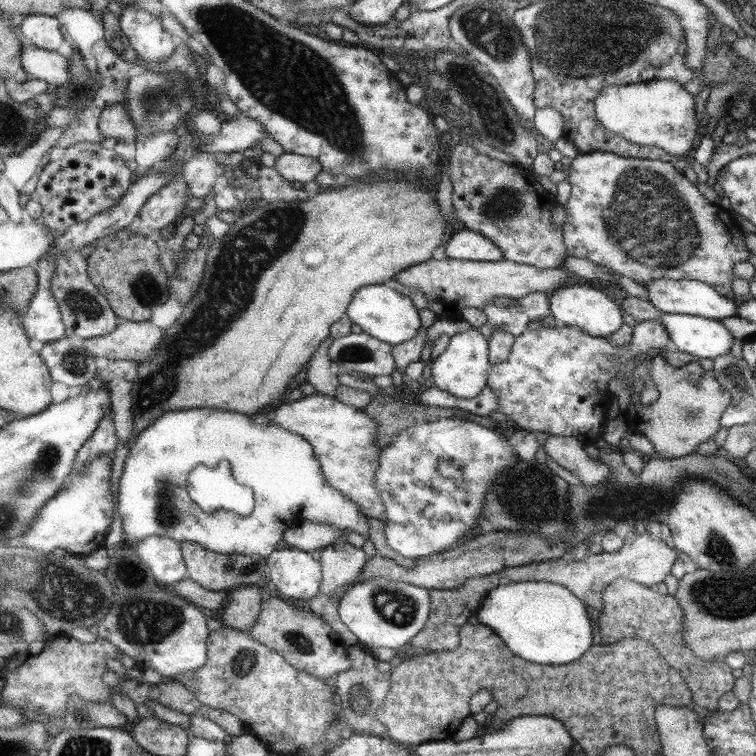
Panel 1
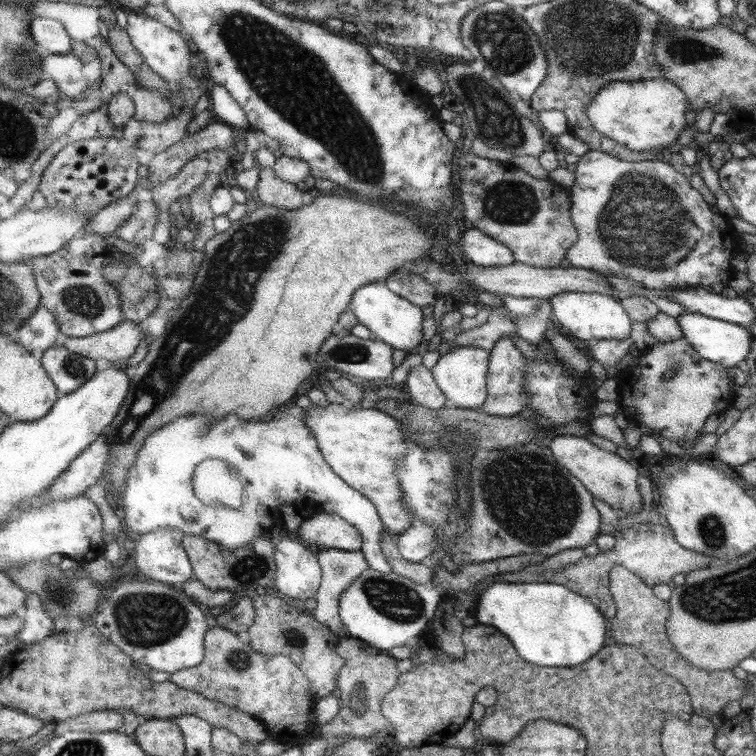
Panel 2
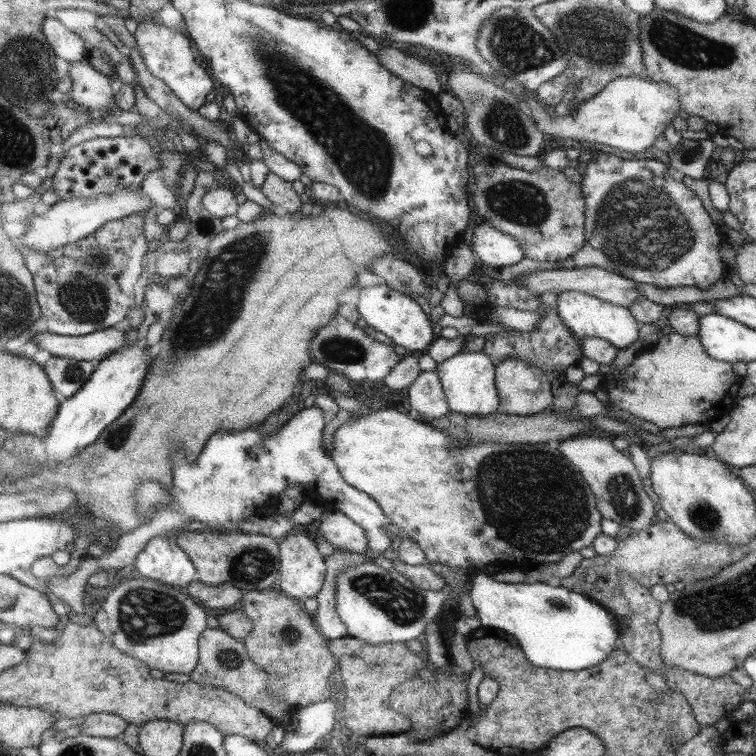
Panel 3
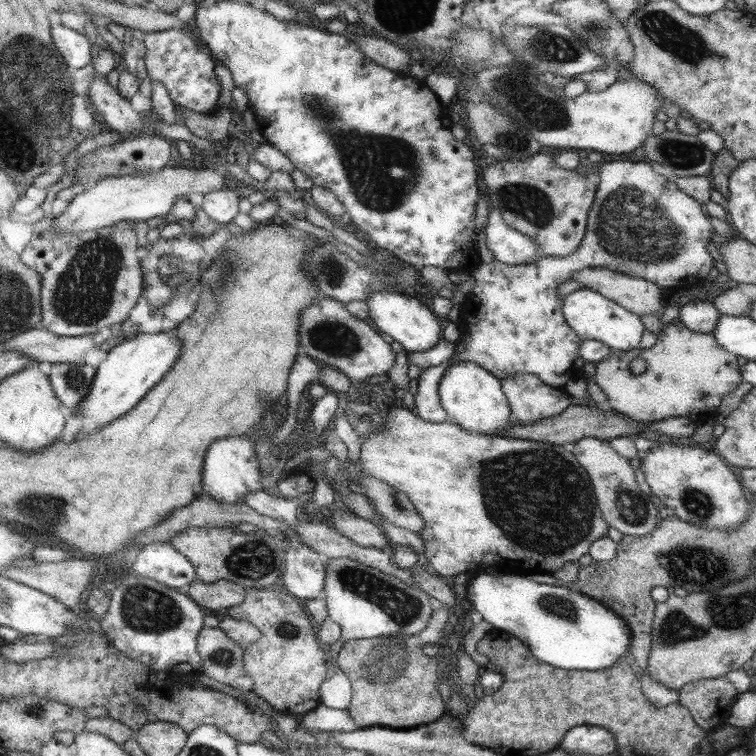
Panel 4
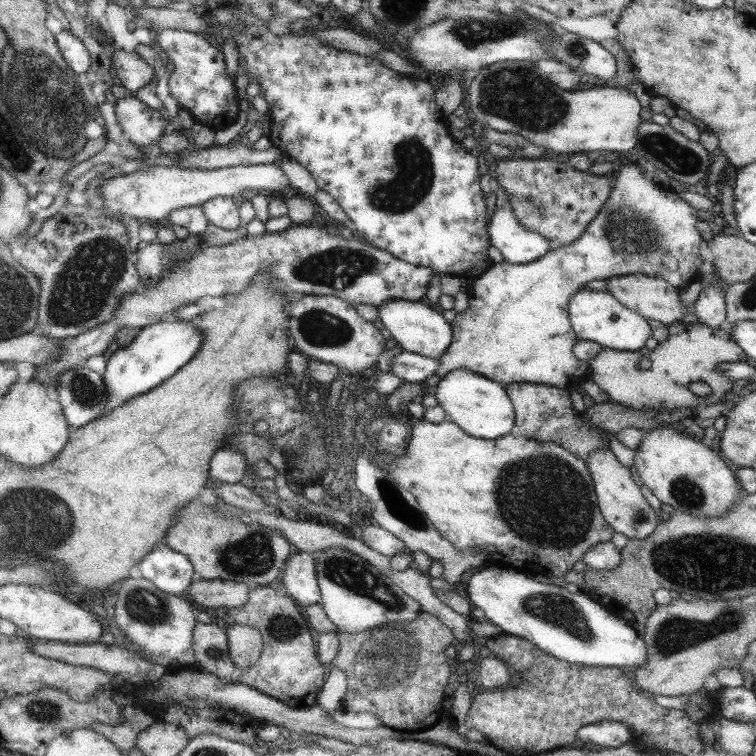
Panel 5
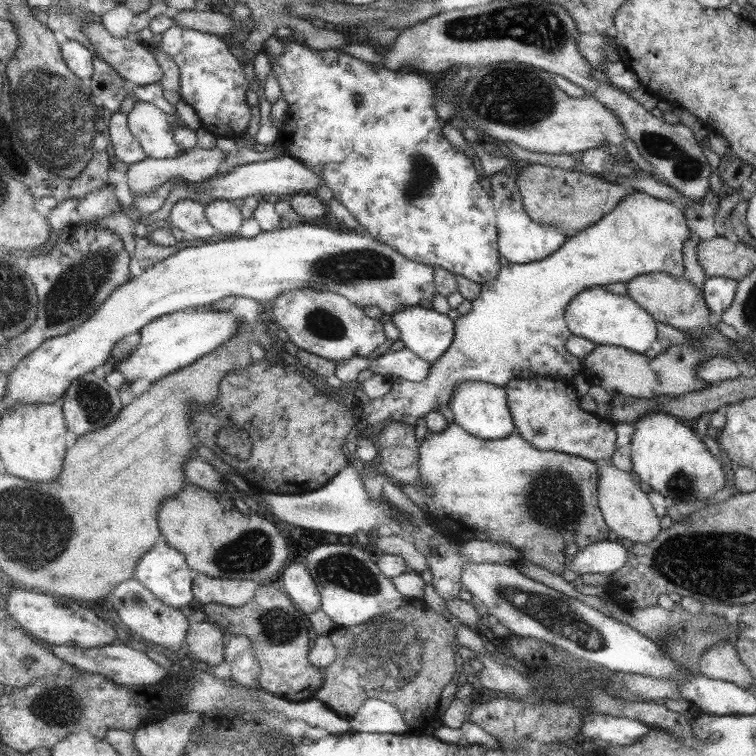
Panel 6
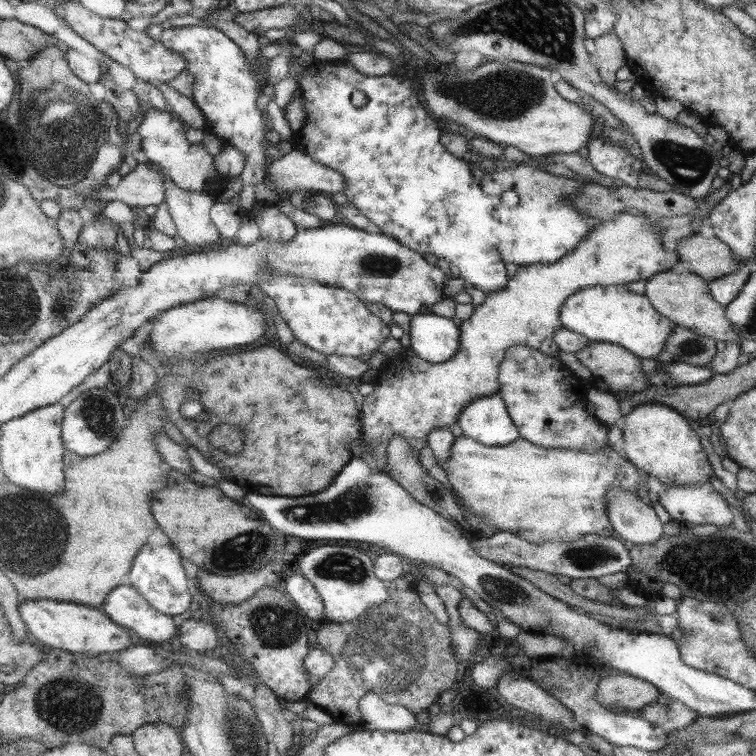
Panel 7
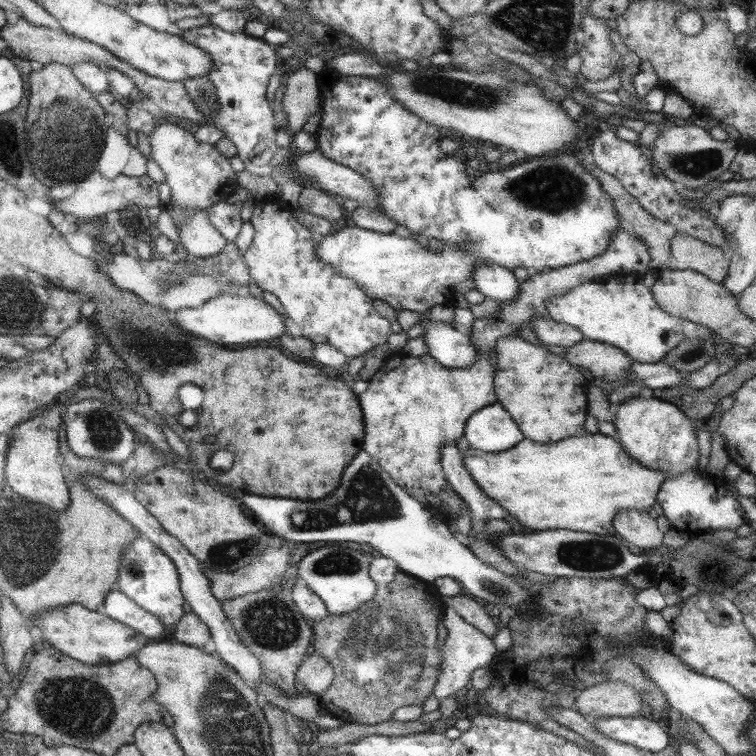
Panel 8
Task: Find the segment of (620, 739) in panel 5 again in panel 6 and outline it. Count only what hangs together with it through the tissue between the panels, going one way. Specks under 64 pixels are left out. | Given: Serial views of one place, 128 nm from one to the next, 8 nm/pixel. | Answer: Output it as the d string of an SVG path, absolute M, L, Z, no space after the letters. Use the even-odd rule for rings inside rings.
M590 712L584 716L580 739L599 738L612 746L632 745L639 742L650 728L642 722L629 718L615 718L607 714Z

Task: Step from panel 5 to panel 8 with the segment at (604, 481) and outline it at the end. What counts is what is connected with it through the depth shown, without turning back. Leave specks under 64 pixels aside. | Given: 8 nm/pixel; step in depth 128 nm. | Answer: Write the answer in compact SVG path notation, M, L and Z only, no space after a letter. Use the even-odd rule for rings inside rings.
M619 509L614 514L614 527L617 536L637 548L659 550L662 547L662 533L647 511Z

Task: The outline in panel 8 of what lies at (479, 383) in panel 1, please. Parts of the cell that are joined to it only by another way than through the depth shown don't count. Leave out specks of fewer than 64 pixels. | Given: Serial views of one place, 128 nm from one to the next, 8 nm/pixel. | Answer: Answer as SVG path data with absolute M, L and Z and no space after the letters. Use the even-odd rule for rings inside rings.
M497 400L474 412L467 419L466 429L462 433L468 447L492 452L501 452L513 448L525 436Z

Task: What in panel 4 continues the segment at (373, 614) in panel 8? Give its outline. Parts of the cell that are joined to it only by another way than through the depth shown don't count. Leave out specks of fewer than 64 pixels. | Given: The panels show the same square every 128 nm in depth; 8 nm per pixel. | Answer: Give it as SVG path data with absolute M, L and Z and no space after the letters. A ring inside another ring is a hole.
M439 604L427 627L417 635L397 634L340 642L336 663L350 683L351 699L346 711L356 728L379 726L401 731L435 722L443 714L443 702L437 694L437 683L441 680L439 666L421 654L421 646L439 643L445 620L448 620L447 607Z

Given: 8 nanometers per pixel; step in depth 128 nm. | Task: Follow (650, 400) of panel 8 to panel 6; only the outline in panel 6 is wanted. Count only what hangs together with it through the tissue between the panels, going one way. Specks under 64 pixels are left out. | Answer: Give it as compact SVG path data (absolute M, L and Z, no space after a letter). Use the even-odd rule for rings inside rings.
M653 412L632 424L634 433L630 441L630 464L633 475L659 492L670 503L682 502L689 510L697 510L703 502L715 496L725 486L725 474L721 464L705 450L701 440L670 414Z

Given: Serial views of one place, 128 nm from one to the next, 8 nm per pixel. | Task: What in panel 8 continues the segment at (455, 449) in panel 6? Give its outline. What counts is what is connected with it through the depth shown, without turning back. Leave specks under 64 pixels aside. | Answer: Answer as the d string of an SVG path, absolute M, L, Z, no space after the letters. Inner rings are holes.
M599 432L576 434L547 444L523 438L509 450L492 453L474 449L472 446L463 451L462 463L479 490L511 518L515 518L517 531L525 533L567 529L613 535L611 518L614 518L614 514L619 509L647 511L656 502L657 491L666 475L665 472L653 471L638 463L622 449L622 445L615 438Z

